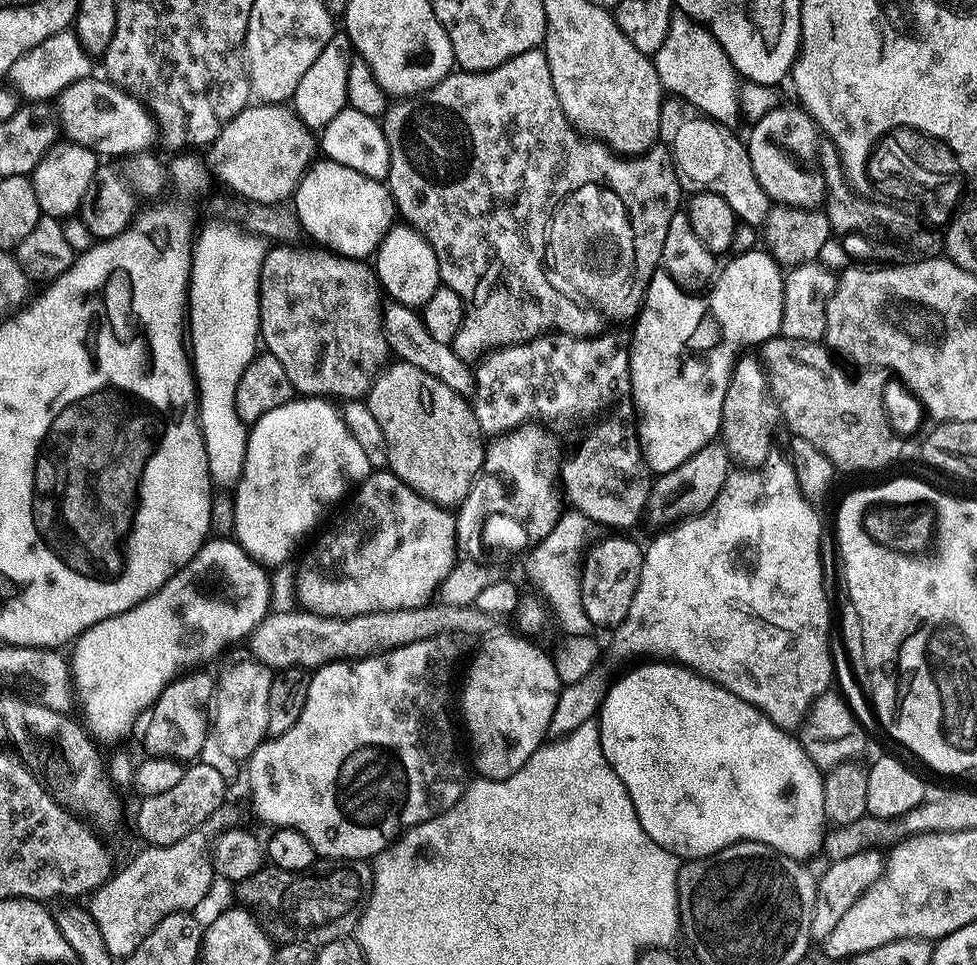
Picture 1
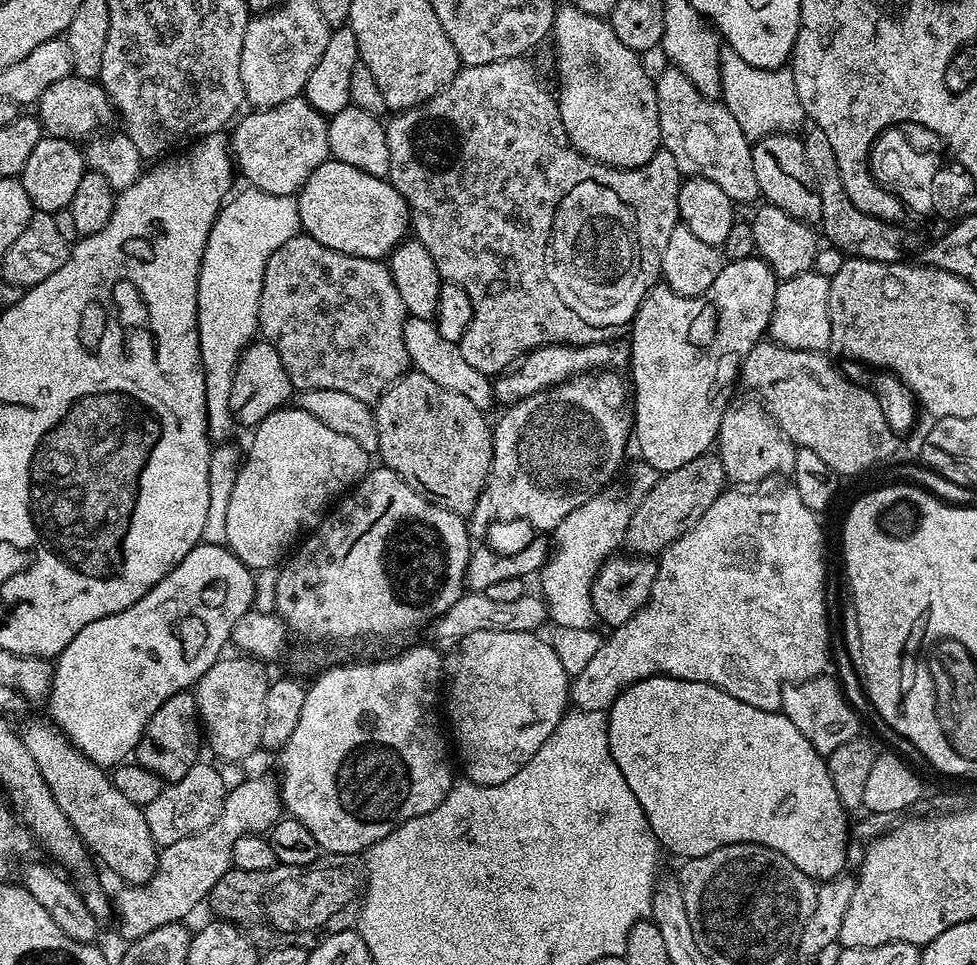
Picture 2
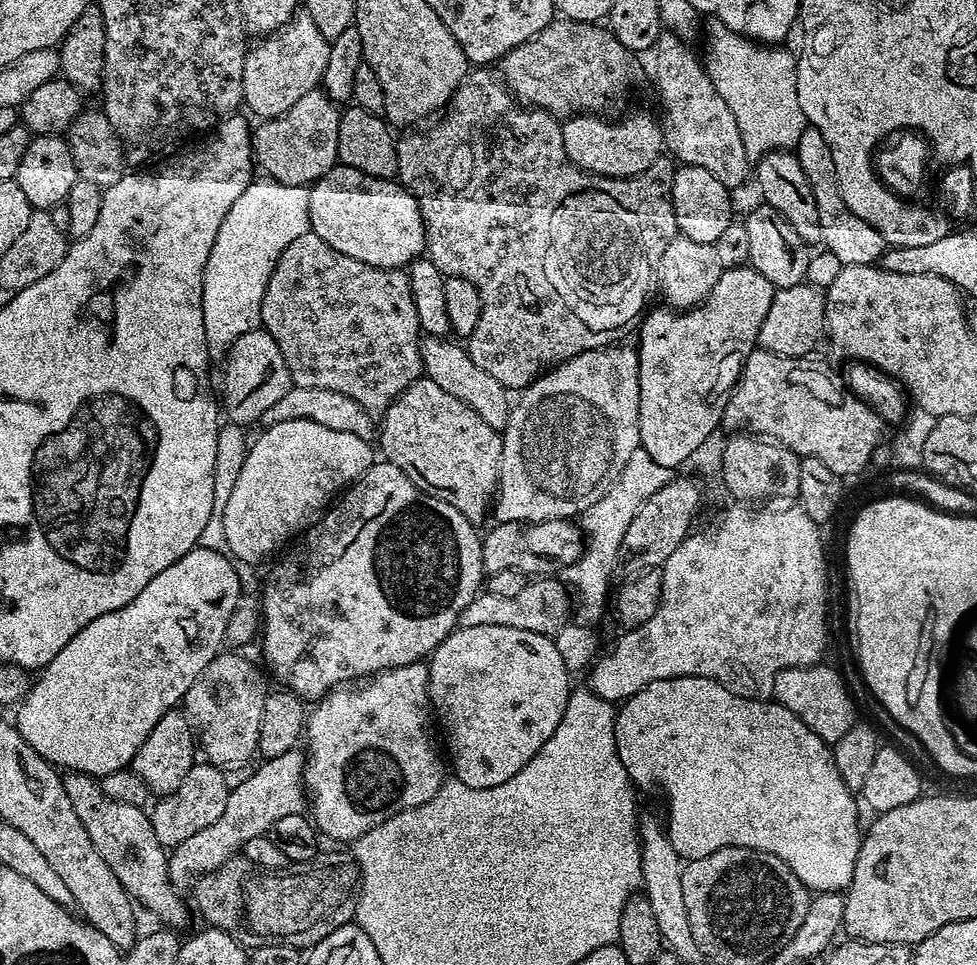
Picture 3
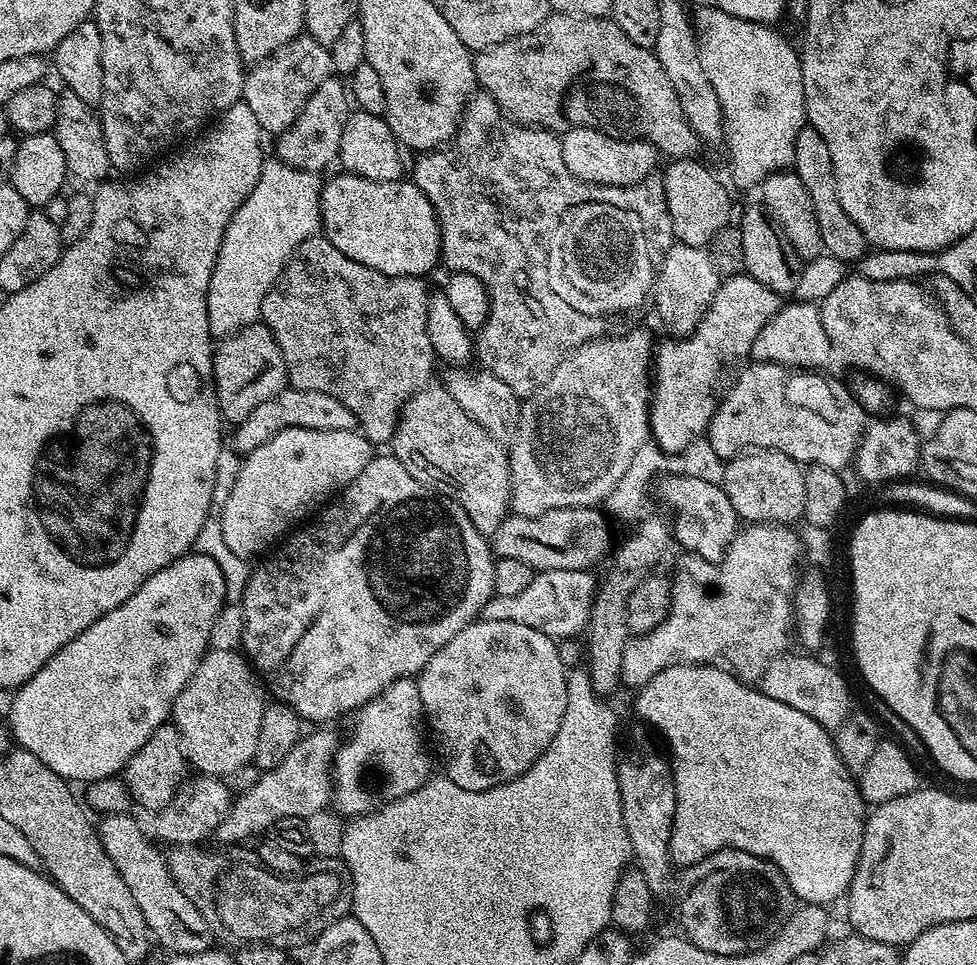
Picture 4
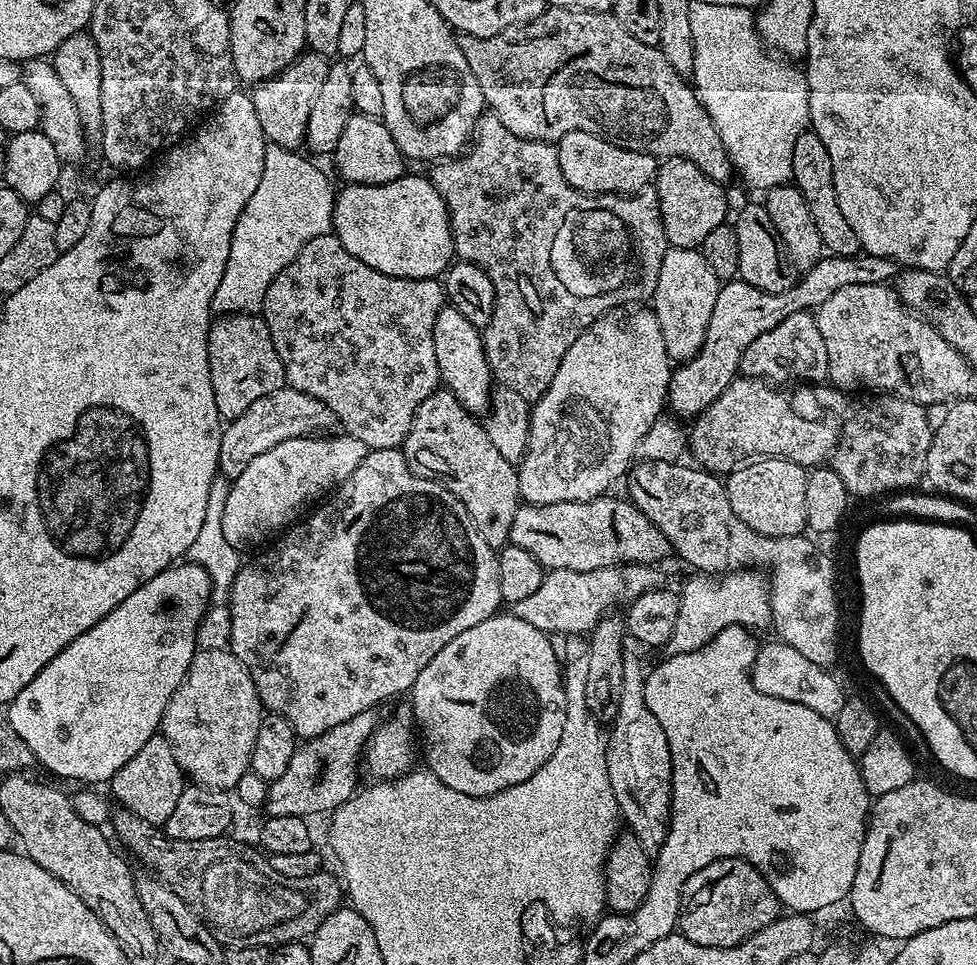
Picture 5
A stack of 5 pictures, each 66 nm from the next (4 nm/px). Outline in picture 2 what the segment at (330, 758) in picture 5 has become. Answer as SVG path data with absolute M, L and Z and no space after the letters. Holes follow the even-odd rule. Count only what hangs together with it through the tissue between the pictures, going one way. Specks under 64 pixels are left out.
M249 775L240 786L228 790L222 810L206 830L198 830L198 834L190 834L190 838L182 838L182 842L174 842L174 846L160 848L156 858L156 869L146 884L130 884L121 887L121 892L114 896L114 912L120 915L120 932L125 941L131 942L150 934L150 930L158 930L158 926L187 921L187 916L209 899L214 886L232 868L232 847L238 838L259 836L267 833L276 825L282 816L282 801L277 781L268 776Z

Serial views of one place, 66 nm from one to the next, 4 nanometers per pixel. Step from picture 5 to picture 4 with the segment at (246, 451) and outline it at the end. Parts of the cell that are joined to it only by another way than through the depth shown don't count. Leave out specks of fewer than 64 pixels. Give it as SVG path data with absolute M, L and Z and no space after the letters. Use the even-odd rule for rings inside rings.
M287 387L283 392L274 394L274 398L262 402L251 412L250 418L246 418L241 424L235 425L232 436L232 444L240 451L240 454L253 452L258 446L262 446L274 434L278 434L287 428L309 428L310 430L353 430L357 427L354 414L338 402L330 394L322 394L322 390L298 390Z

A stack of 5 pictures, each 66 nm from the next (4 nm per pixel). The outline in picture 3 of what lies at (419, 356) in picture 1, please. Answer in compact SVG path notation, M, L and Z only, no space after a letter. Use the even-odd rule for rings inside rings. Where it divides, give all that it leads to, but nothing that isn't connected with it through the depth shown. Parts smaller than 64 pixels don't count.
M424 336L420 342L420 353L424 363L423 375L427 379L438 382L438 386L442 386L446 394L454 394L454 398L466 402L466 406L470 406L470 410L474 410L474 414L478 414L478 418L486 422L486 426L497 430L503 430L507 426L513 406L513 401L508 400L509 389L504 388L498 378L480 369L474 358L470 358L463 343L442 336Z

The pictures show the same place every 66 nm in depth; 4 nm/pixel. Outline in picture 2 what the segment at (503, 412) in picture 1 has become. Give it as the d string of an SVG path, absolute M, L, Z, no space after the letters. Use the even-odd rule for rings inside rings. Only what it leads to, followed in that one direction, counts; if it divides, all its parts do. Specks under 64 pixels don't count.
M620 342L602 344L547 344L528 353L519 366L495 377L494 396L504 406L511 406L533 396L535 392L543 392L555 385L566 384L574 376L591 374L597 370L620 370L629 363L630 356Z

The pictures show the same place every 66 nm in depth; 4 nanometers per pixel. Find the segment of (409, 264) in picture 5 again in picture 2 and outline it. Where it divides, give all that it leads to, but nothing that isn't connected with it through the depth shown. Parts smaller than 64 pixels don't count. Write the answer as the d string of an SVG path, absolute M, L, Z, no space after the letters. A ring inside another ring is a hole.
M329 158L310 174L298 193L301 229L342 254L379 261L391 257L409 235L410 213L399 187L388 182Z

